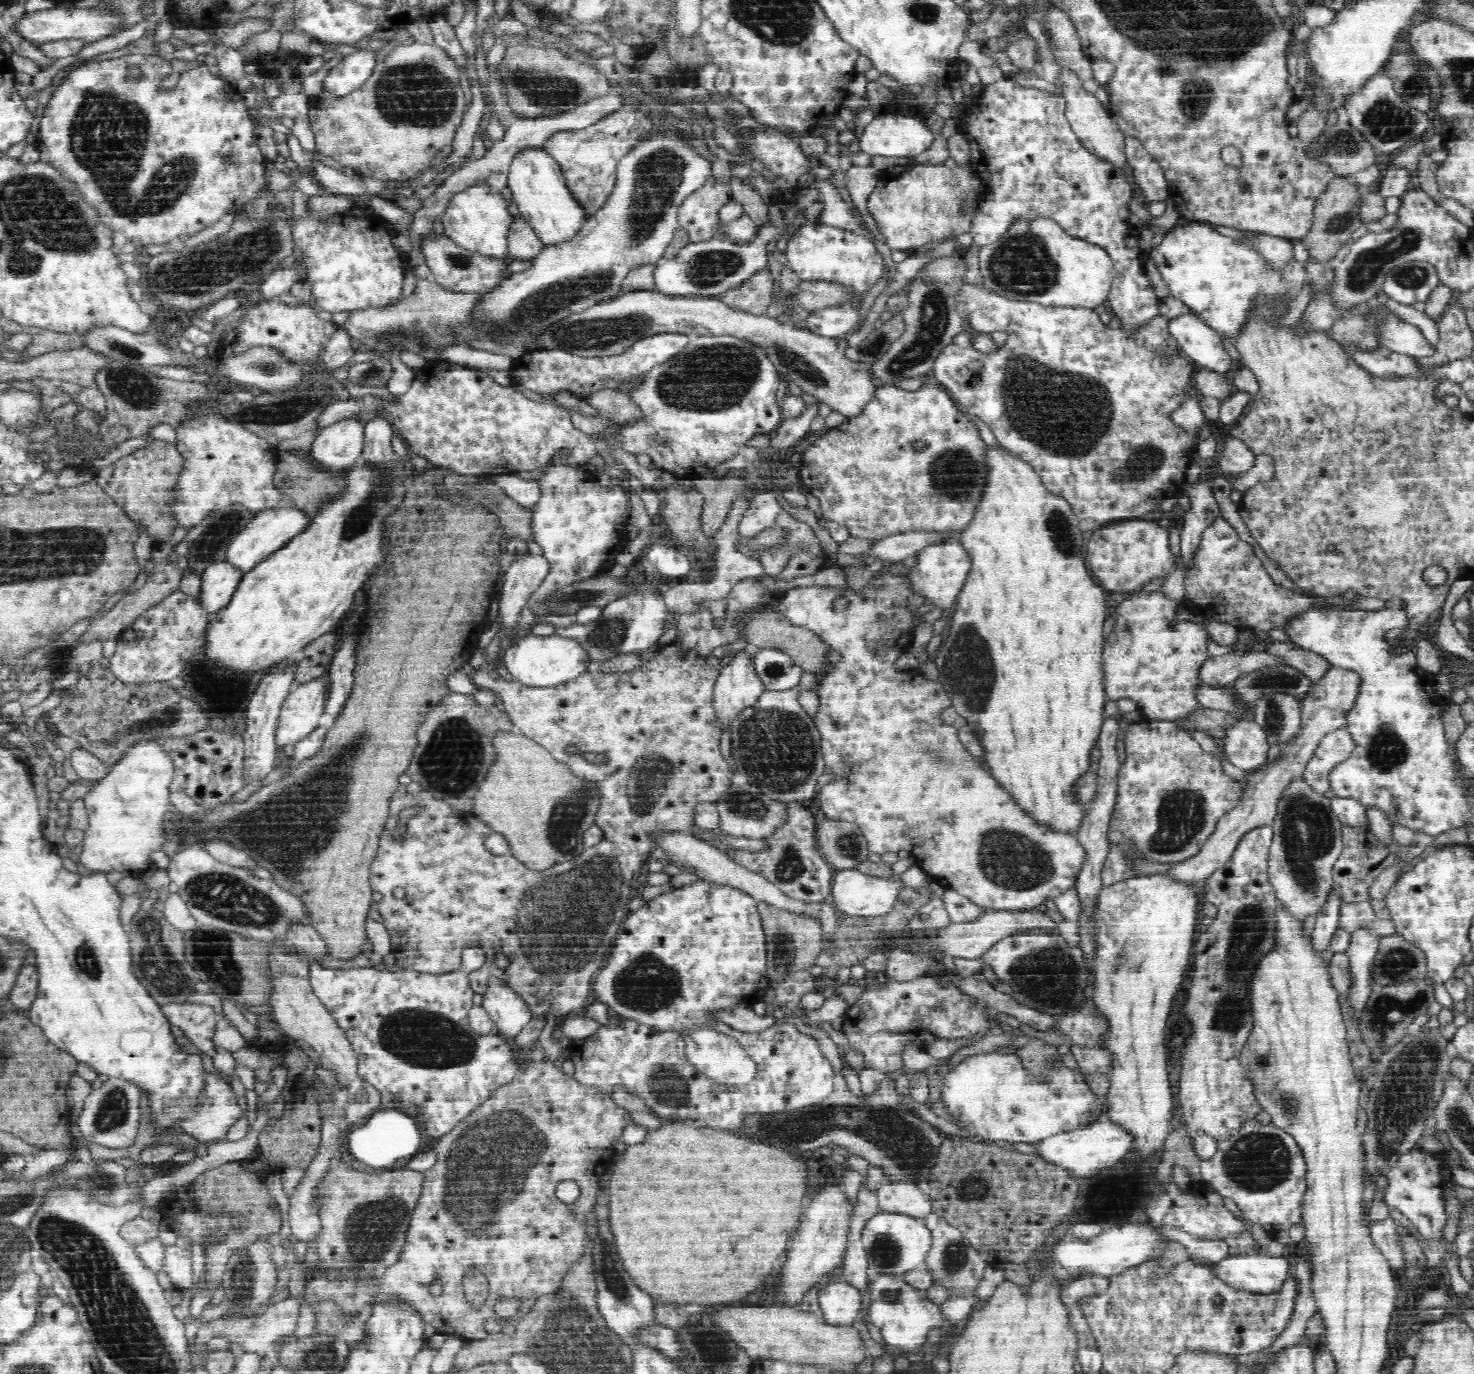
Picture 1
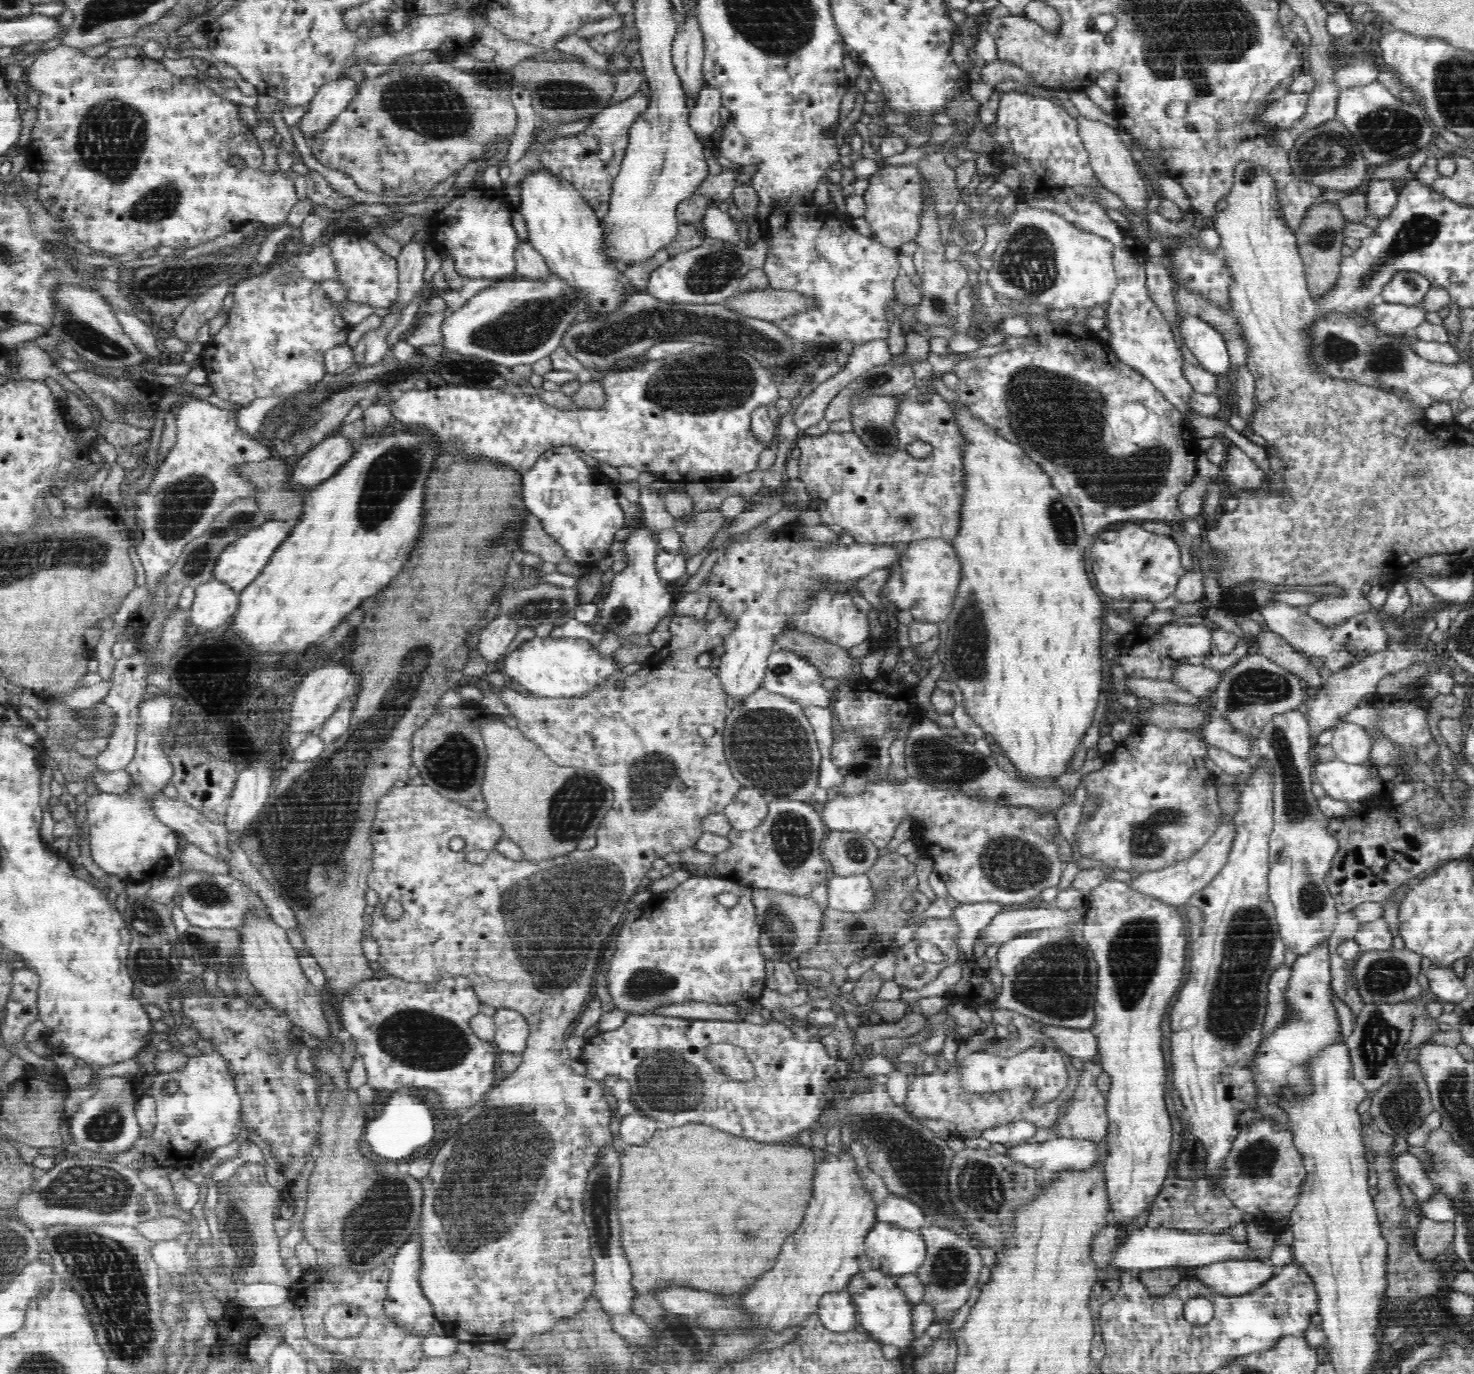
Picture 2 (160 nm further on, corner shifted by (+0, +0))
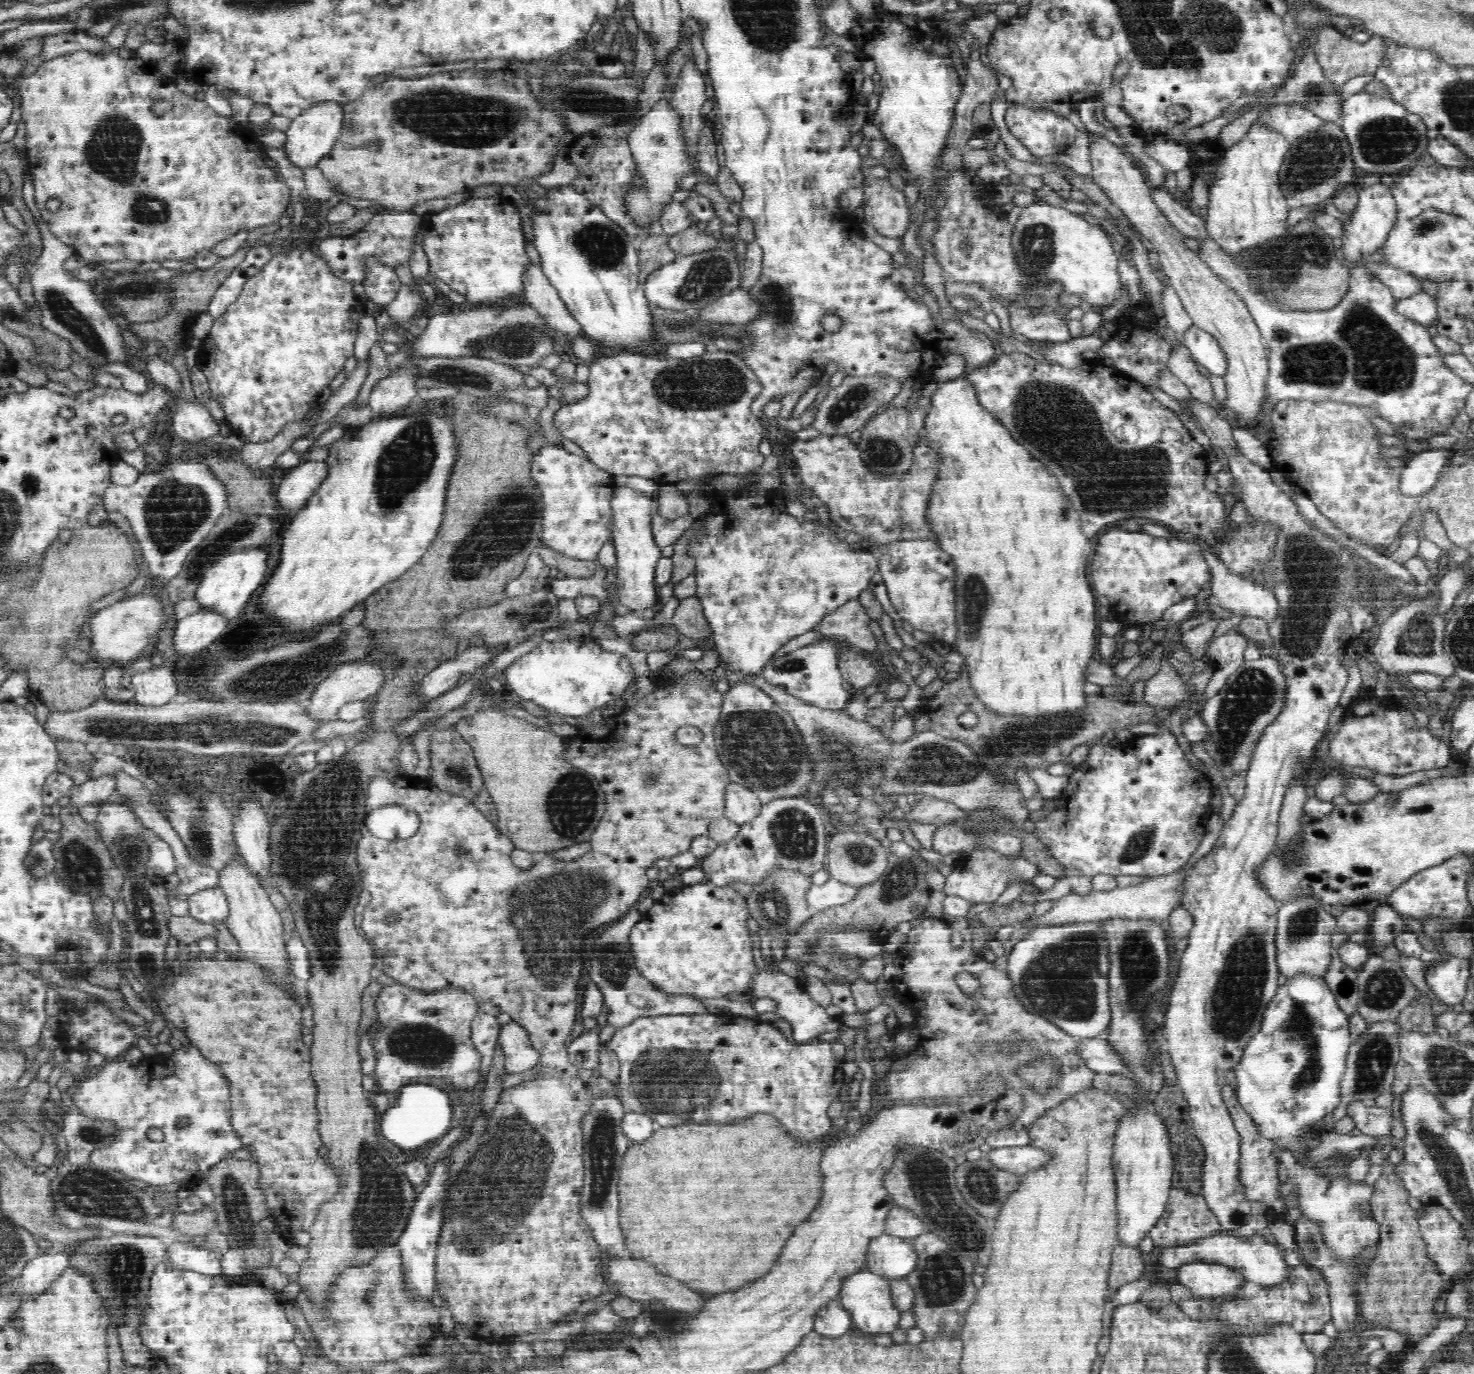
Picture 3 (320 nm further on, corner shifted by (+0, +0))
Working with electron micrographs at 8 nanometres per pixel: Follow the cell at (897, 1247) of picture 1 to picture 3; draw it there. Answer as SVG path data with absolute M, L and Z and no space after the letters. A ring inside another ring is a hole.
M884 1232L869 1242L864 1268L886 1280L904 1279L916 1268L917 1262L918 1253L912 1240Z

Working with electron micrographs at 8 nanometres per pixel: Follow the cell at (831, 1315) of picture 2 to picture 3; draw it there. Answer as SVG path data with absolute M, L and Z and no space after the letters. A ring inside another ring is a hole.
M837 1297L816 1314L813 1329L822 1336L842 1336L854 1330L852 1314L844 1309L844 1306Z

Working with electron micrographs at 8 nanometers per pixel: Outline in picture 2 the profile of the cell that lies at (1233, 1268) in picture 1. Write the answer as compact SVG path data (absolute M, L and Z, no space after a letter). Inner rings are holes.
M1241 1258L1198 1267L1196 1277L1224 1296L1241 1296L1255 1291L1271 1280L1277 1269L1269 1259Z

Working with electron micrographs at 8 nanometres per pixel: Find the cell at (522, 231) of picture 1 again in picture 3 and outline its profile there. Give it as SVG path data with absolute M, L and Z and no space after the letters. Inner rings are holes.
M529 263L525 266L524 295L530 300L536 312L547 318L548 325L552 325L564 336L582 336L582 326L576 321L574 313L570 311L560 298L556 288L552 286L544 271L538 265Z

